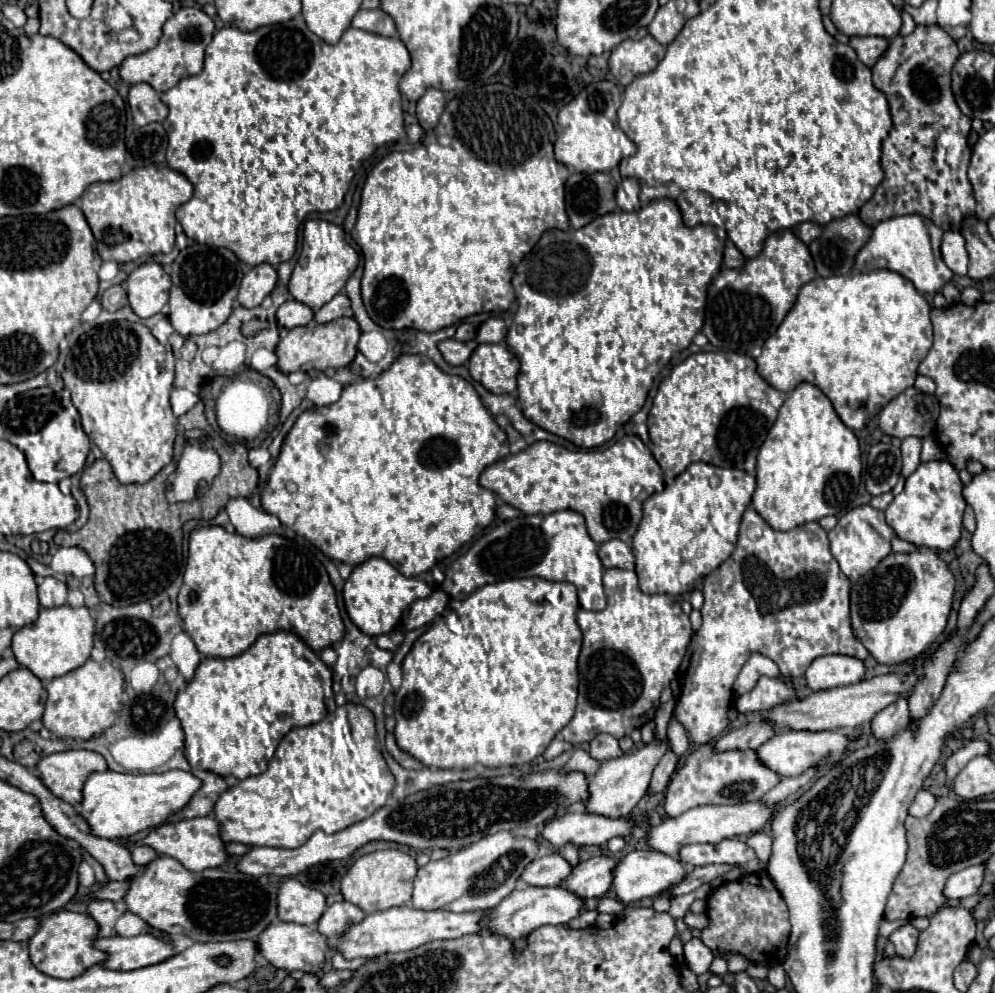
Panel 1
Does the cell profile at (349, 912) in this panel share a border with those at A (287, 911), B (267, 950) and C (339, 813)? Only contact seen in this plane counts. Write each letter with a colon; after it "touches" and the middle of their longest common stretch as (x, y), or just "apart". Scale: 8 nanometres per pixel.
A: touches (321, 914)
B: touches (322, 933)
C: apart

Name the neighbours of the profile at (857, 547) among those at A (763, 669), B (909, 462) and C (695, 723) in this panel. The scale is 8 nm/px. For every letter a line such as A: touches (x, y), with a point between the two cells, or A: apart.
A: apart
B: apart
C: touches (836, 560)

